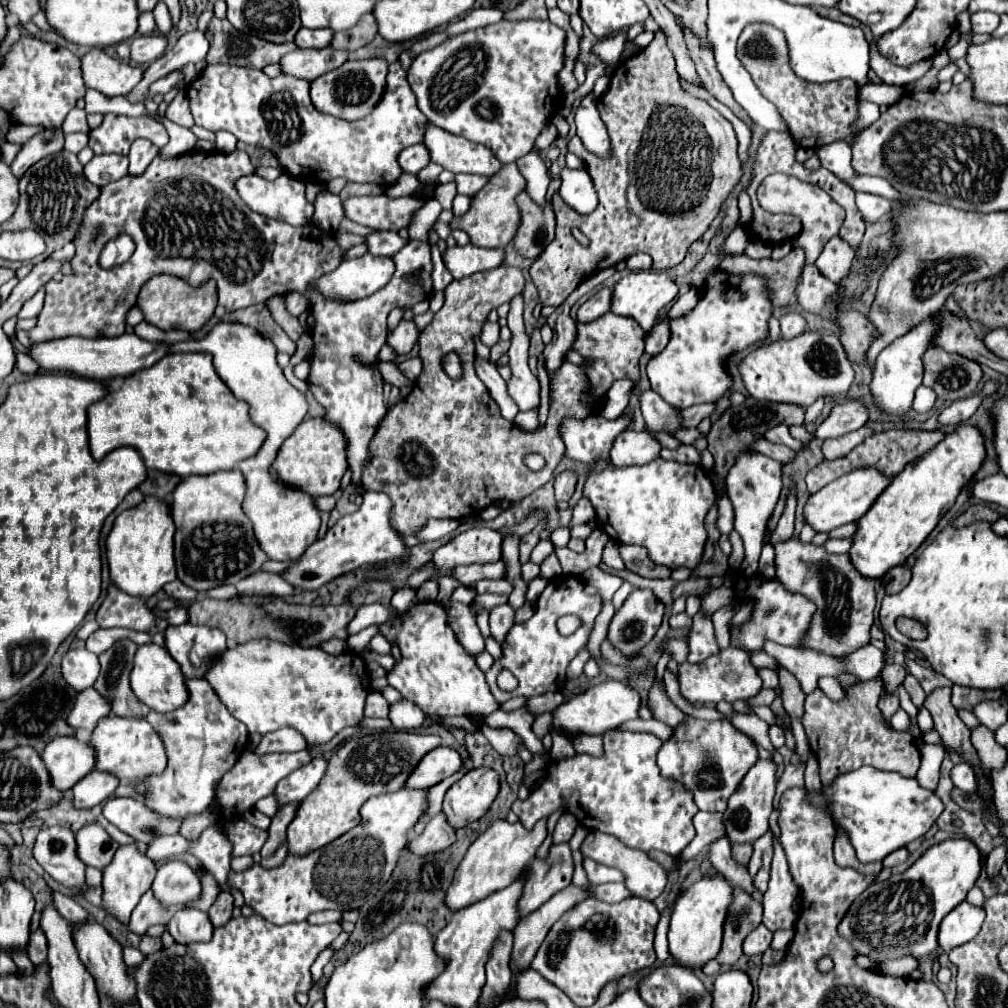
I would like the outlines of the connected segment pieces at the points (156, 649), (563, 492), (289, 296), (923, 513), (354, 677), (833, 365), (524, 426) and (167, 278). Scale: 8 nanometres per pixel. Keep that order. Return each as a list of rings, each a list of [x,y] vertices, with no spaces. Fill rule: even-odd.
[[[156,643],[140,645],[136,659],[134,659],[130,683],[132,683],[132,691],[136,693],[136,697],[158,713],[174,711],[188,701],[188,687],[186,687],[186,679],[180,671],[180,665],[174,661],[174,657],[170,657],[170,653],[164,647],[156,645]]]
[[[564,471],[556,477],[556,483],[554,483],[554,489],[556,489],[556,501],[570,501],[572,493],[574,493],[574,487],[576,487],[576,475],[570,473],[570,471]]]
[[[286,293],[286,307],[294,317],[300,317],[306,311],[308,301],[306,297],[300,297],[298,293]]]
[[[958,425],[936,449],[908,463],[878,495],[868,513],[856,521],[858,529],[852,535],[852,547],[848,551],[854,569],[866,579],[882,579],[890,569],[904,565],[936,527],[940,517],[954,505],[960,489],[980,469],[984,453],[984,441],[978,429]]]
[[[248,641],[244,645],[236,645],[228,649],[222,657],[214,661],[210,671],[206,673],[208,683],[220,695],[220,701],[228,707],[228,711],[240,719],[250,733],[270,733],[282,727],[292,727],[300,731],[308,743],[324,745],[344,727],[358,725],[364,717],[364,701],[366,701],[366,663],[360,655],[344,651],[342,655],[326,653],[320,647],[300,647],[300,645],[284,645],[280,641]]]
[[[802,333],[790,341],[776,341],[772,345],[756,347],[742,363],[740,373],[744,385],[758,401],[788,403],[810,407],[816,399],[844,395],[852,381],[854,369],[844,353],[844,347],[836,335]]]
[[[538,407],[536,409],[530,409],[530,411],[520,411],[514,419],[516,427],[520,427],[522,431],[536,431],[536,427],[540,427],[540,421],[538,421]]]
[[[160,273],[150,277],[138,295],[138,307],[144,311],[144,319],[164,331],[168,329],[184,329],[184,331],[198,331],[212,315],[216,307],[216,281],[206,281],[204,285],[192,287],[186,279],[174,277],[168,273]]]

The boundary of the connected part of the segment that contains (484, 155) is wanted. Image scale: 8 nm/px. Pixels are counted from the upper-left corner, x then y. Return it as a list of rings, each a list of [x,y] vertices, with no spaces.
[[[432,123],[426,125],[424,145],[430,151],[430,159],[452,173],[478,173],[492,175],[502,167],[484,145],[456,137],[444,129],[436,129]]]

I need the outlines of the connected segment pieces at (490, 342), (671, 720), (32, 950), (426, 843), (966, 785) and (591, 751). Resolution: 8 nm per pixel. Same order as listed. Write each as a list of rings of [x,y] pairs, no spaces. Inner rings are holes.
[[[486,321],[484,329],[482,329],[482,335],[480,335],[480,341],[482,341],[486,347],[494,347],[496,341],[498,341],[498,333],[500,333],[498,323],[490,323],[490,321]]]
[[[658,677],[654,679],[654,683],[648,691],[648,707],[650,707],[654,719],[668,723],[670,727],[680,725],[684,719],[684,713],[670,701],[670,697],[666,695],[666,689],[664,689],[664,681]]]
[[[36,929],[32,933],[32,943],[28,945],[28,957],[34,965],[46,965],[48,963],[48,941],[46,941],[42,929]]]
[[[440,813],[426,825],[422,835],[408,841],[406,849],[410,853],[414,853],[416,857],[426,857],[426,855],[444,851],[446,847],[450,847],[454,843],[454,839],[456,839],[454,829],[444,821],[444,813]]]
[[[966,763],[956,765],[956,767],[952,769],[950,777],[952,777],[954,787],[958,787],[958,789],[962,789],[962,791],[966,791],[966,793],[970,793],[970,795],[980,797],[980,793],[978,793],[978,791],[980,791],[980,789],[978,789],[978,781],[976,781],[974,771],[970,769],[970,765],[966,765]]]
[[[576,735],[576,737],[572,737],[572,743],[574,743],[574,749],[578,753],[592,755],[592,757],[604,755],[602,735]]]

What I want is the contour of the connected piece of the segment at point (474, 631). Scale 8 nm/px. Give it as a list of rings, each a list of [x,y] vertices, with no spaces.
[[[448,601],[446,609],[448,609],[448,623],[454,629],[456,639],[472,657],[478,657],[484,651],[484,639],[476,625],[476,617],[472,617],[472,611],[468,609],[468,605],[462,605],[462,603]]]

